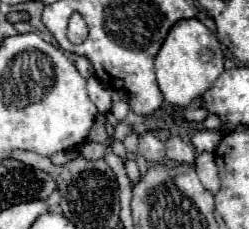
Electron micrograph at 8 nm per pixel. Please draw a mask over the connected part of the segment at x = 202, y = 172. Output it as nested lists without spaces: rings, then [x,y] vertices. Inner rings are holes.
[[[203,153],[195,159],[195,169],[197,175],[201,179],[201,183],[211,191],[217,193],[219,191],[219,175],[217,175],[217,167],[215,167],[215,159],[209,153]]]

